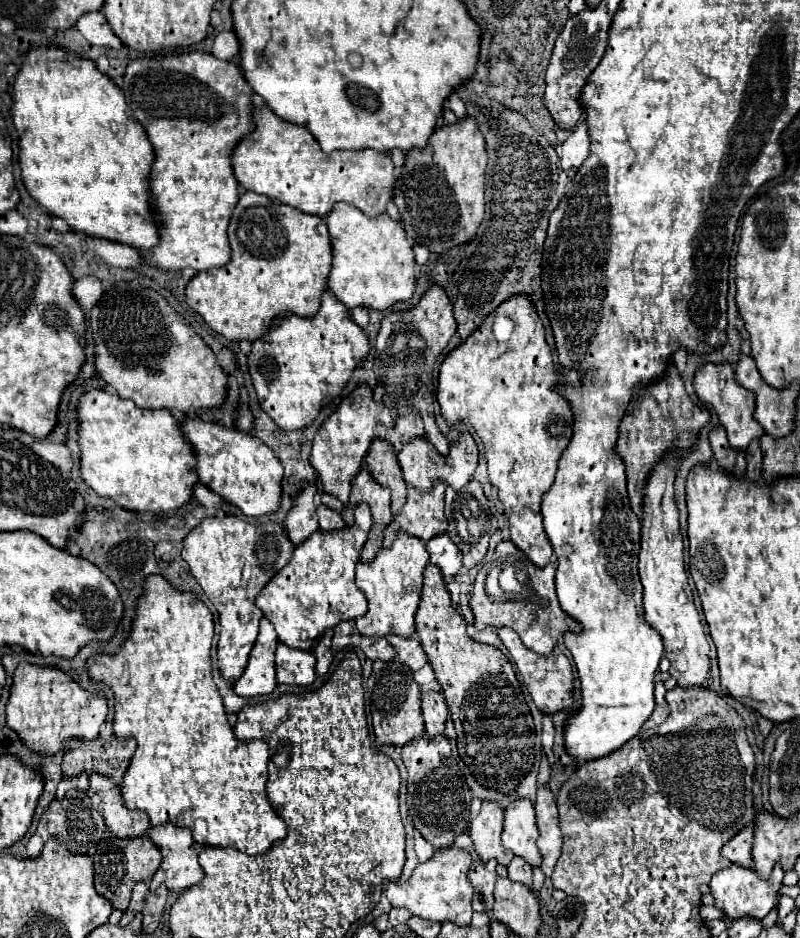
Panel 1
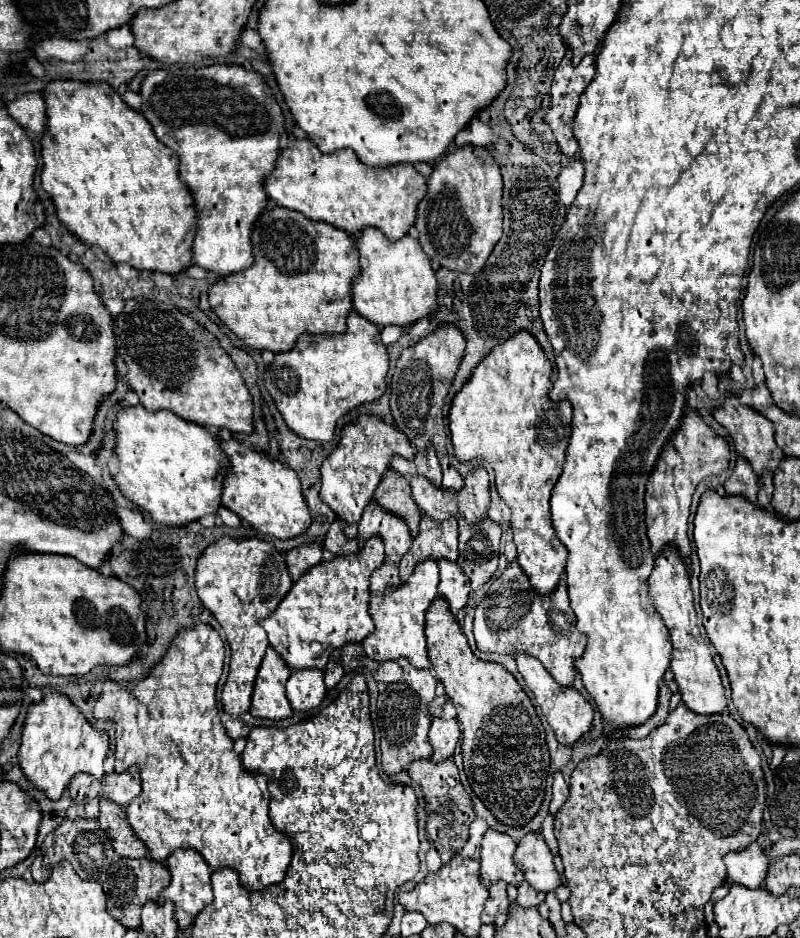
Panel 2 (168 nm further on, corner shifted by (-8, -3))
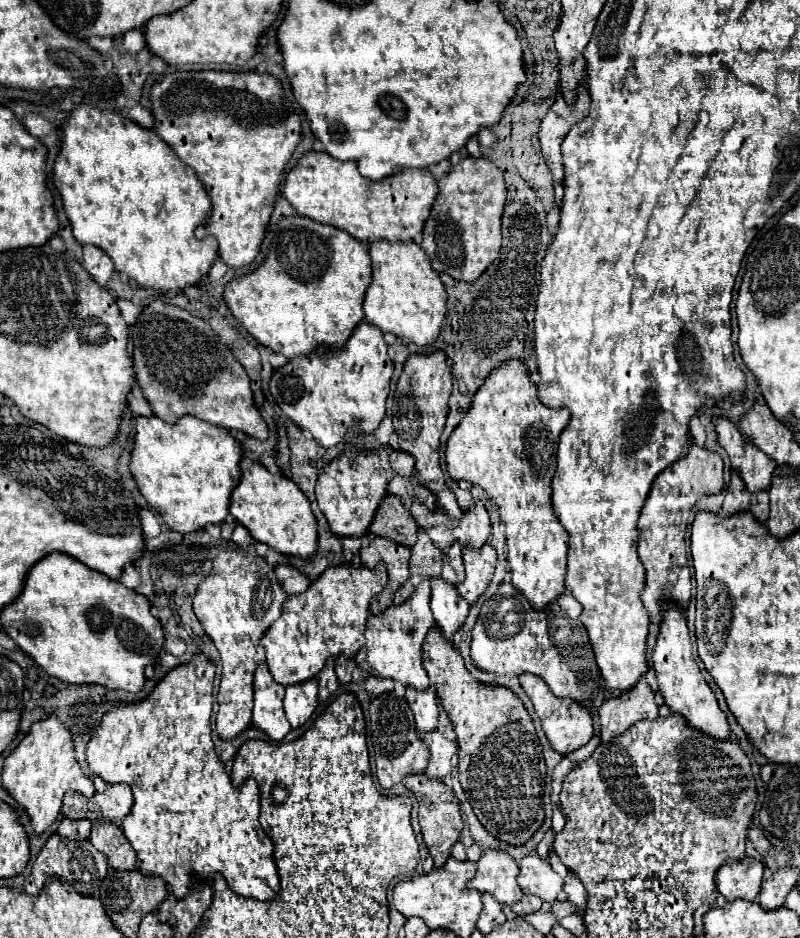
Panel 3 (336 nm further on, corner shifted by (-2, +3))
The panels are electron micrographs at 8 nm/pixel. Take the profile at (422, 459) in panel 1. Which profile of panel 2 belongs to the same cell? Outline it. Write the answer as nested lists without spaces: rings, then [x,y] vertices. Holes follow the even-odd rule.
[[[476,469],[466,477],[466,487],[460,493],[448,493],[438,487],[434,487],[426,477],[412,477],[410,487],[412,487],[412,497],[422,513],[426,513],[430,519],[436,523],[442,523],[450,517],[464,517],[470,525],[480,525],[484,515],[488,513],[490,507],[490,495],[488,495],[488,473],[484,469]]]

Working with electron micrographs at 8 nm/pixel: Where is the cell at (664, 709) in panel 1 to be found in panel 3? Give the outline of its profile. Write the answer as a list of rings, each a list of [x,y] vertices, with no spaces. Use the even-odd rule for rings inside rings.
[[[642,679],[638,685],[634,685],[620,697],[604,701],[598,709],[598,715],[602,723],[602,741],[608,741],[640,719],[656,719],[658,705],[654,701],[650,685],[646,683],[646,679]]]

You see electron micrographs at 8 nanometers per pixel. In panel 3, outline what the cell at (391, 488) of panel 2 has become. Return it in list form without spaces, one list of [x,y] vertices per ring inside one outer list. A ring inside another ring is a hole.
[[[388,493],[384,495],[380,507],[376,509],[376,515],[370,525],[370,533],[412,547],[412,543],[416,543],[418,525],[410,515],[408,507],[404,505],[404,501],[398,495]]]

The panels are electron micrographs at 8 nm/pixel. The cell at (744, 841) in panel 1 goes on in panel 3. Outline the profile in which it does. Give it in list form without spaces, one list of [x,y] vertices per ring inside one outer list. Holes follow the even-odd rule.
[[[744,857],[740,861],[726,861],[716,873],[718,891],[732,899],[748,899],[754,901],[764,879],[764,863],[752,857]]]

